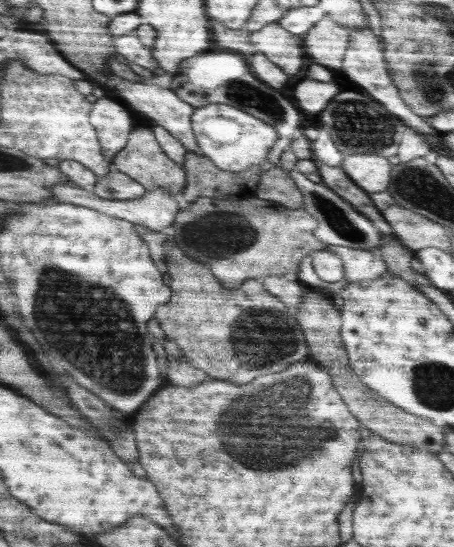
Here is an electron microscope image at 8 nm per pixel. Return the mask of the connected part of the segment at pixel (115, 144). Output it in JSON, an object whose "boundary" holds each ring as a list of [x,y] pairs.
{"boundary":[[[108,95],[92,104],[89,122],[94,126],[103,156],[113,161],[113,157],[126,146],[134,128],[130,110],[117,98]]]}

